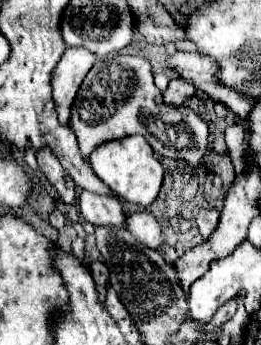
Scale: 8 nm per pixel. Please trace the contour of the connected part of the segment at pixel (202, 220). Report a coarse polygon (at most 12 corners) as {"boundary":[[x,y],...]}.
{"boundary":[[202,207],[196,225],[202,233],[212,233],[218,225],[218,211]]}

